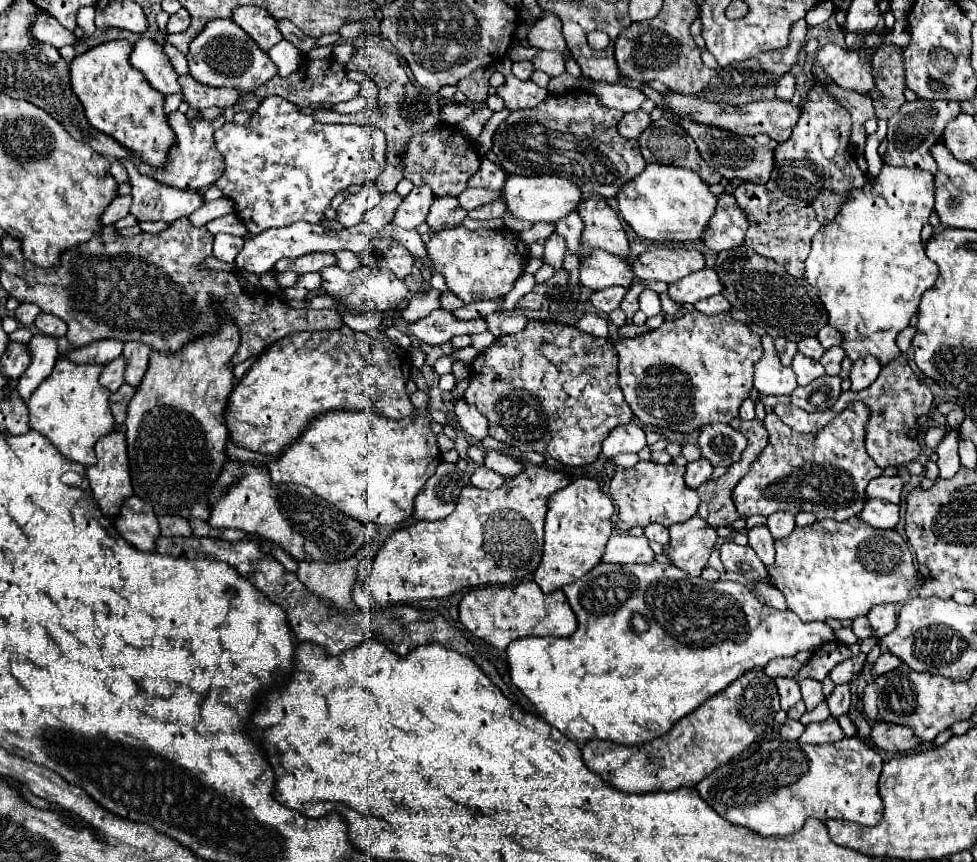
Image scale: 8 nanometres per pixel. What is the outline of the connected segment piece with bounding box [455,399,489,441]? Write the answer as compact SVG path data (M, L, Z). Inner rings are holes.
M463 399L455 403L455 415L463 431L467 431L477 441L483 441L489 435L487 417L483 417L473 405L467 405Z

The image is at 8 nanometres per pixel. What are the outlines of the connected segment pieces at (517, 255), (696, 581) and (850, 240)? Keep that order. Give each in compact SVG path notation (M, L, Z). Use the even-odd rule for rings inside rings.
M443 229L439 233L431 233L431 239L425 247L435 271L445 277L449 291L457 295L463 303L503 297L523 275L525 263L529 261L529 247L507 229Z
M599 563L593 567L587 575L583 575L579 581L563 587L563 593L577 615L577 631L569 637L521 637L507 647L507 663L511 681L519 687L519 691L535 705L535 709L541 713L541 717L557 727L565 737L575 741L575 735L569 731L569 723L575 719L583 719L591 725L593 737L599 741L613 741L617 745L639 745L653 741L655 737L661 737L667 733L681 717L695 711L703 701L713 697L715 693L729 687L735 679L739 679L743 673L747 673L753 667L765 667L775 657L795 657L799 651L813 653L821 645L835 639L835 631L825 621L807 621L803 623L795 613L791 611L777 611L765 603L761 603L751 589L747 589L741 583L733 581L705 581L703 577L691 577L683 573L681 569L667 565L667 563L645 563L645 565L611 565L611 563Z
M883 165L877 181L869 181L859 189L853 189L843 201L833 221L827 221L811 241L811 251L805 259L804 277L819 289L819 297L829 313L829 325L843 333L843 349L847 357L857 361L859 357L875 355L881 365L901 355L895 345L895 337L909 325L909 319L917 313L923 291L931 289L937 281L937 265L925 255L921 243L921 229L929 223L933 211L935 185L933 175L927 171Z

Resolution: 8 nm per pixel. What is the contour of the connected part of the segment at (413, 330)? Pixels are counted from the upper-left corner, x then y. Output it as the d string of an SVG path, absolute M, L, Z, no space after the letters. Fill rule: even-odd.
M435 309L427 317L409 325L409 333L427 345L443 345L455 335L473 335L487 331L483 319L459 321L449 311Z

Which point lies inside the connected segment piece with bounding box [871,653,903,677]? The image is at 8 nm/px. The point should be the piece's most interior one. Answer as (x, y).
(887, 662)

